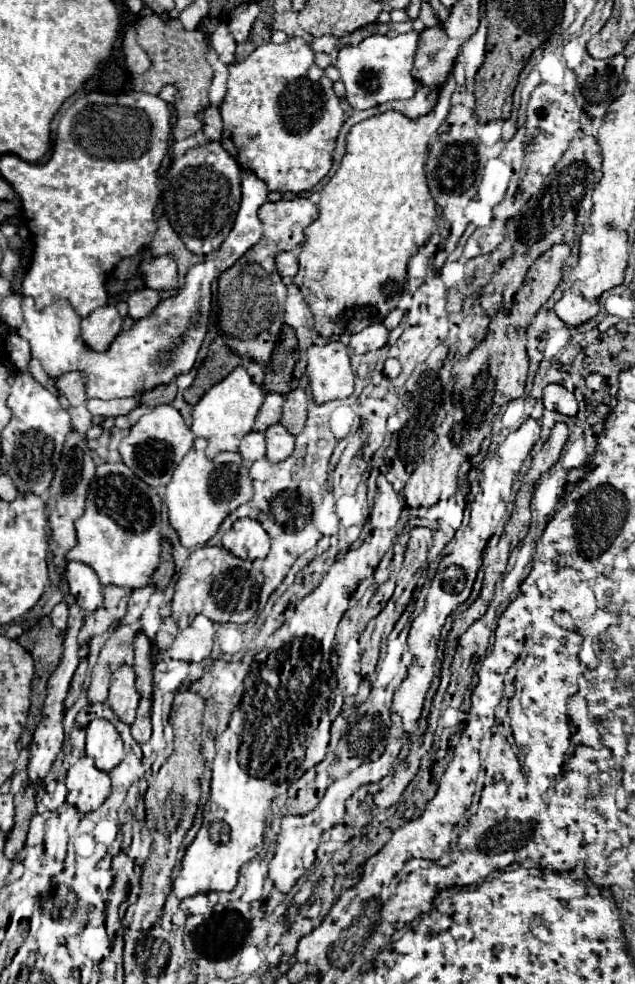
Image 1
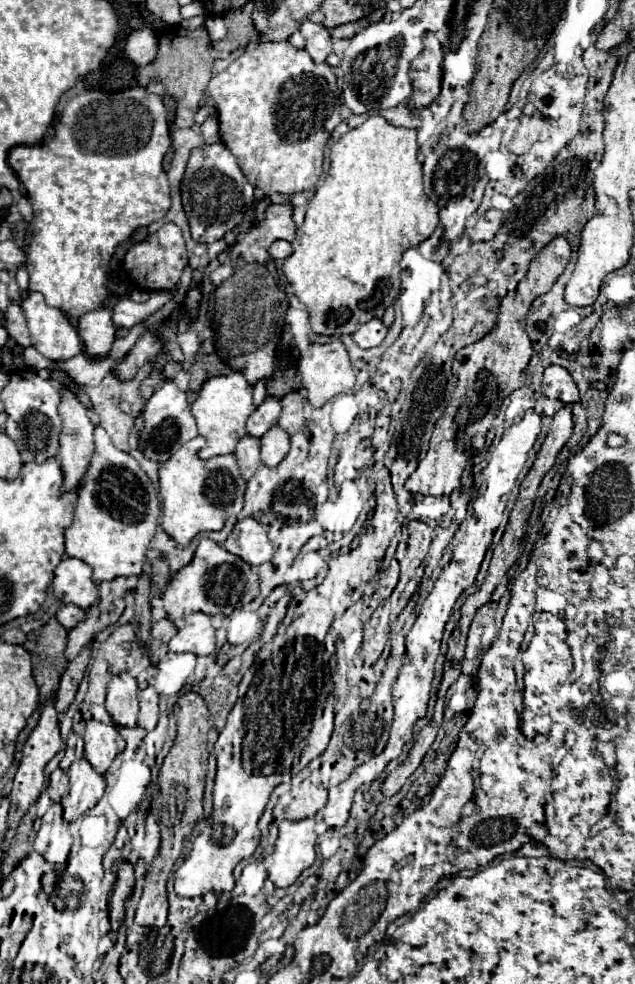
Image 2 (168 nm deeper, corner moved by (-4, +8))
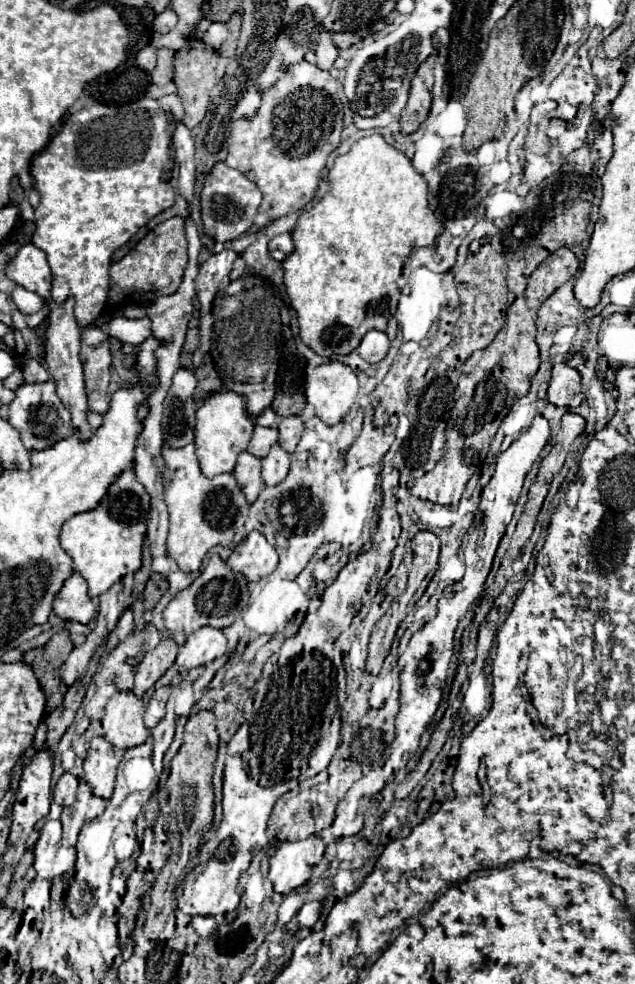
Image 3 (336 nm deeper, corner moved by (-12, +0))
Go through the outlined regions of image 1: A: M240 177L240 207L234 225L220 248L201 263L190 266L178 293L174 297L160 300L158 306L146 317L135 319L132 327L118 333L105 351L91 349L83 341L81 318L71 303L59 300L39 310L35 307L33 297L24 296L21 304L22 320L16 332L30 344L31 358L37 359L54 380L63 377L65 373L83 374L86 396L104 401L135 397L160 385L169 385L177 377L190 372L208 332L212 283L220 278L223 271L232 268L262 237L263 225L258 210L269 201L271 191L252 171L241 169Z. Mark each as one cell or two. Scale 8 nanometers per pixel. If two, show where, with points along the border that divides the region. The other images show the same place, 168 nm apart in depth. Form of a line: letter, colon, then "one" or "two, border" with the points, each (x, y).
A: one

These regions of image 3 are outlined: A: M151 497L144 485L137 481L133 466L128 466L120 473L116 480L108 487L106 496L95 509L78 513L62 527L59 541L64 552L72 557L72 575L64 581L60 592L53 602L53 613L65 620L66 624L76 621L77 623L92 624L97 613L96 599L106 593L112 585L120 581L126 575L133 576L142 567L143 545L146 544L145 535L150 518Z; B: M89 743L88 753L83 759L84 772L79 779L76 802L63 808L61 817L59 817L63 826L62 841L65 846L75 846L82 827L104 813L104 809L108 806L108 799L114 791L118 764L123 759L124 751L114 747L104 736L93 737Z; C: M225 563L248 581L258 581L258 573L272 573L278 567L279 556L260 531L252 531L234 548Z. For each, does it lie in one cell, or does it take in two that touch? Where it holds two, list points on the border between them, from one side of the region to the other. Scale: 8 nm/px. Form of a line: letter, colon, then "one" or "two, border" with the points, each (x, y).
A: two, border (73, 572), (77, 572), (83, 578), (87, 584), (87, 592), (95, 599)
B: two, border (80, 778), (95, 794), (107, 799)
C: one

